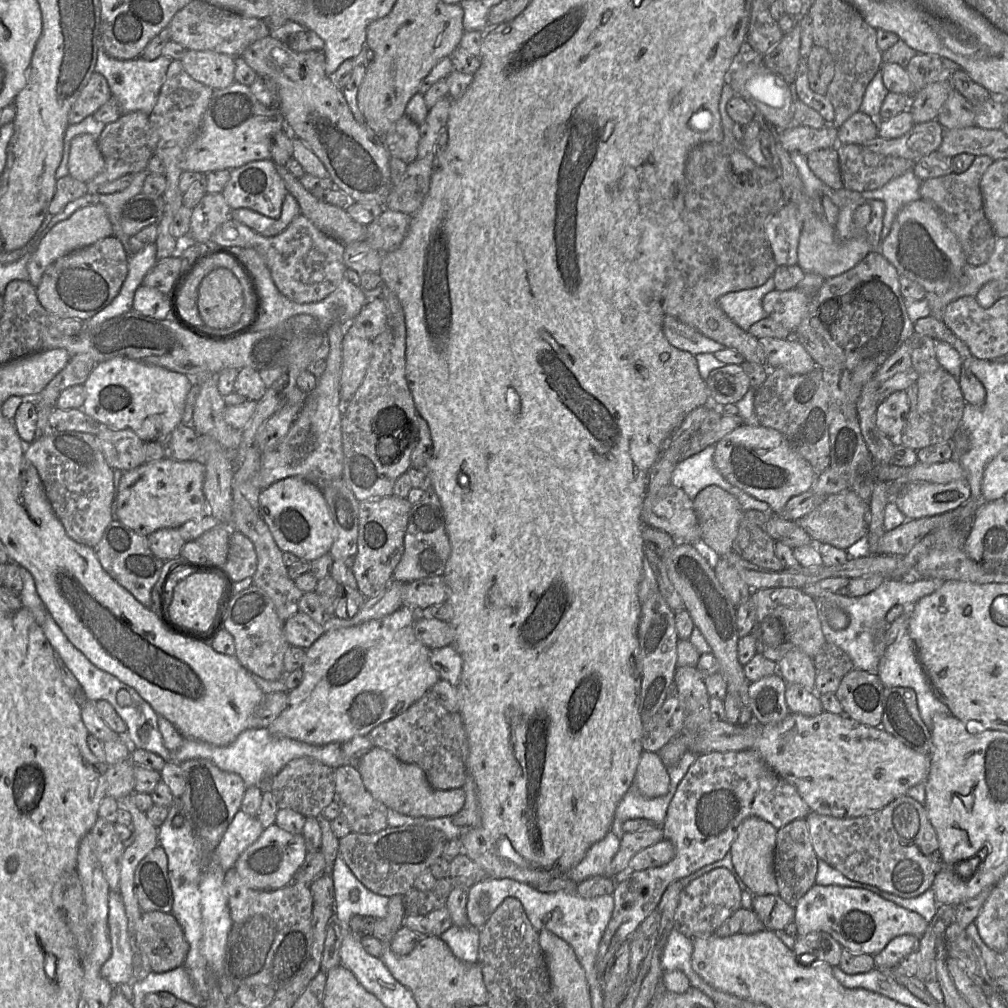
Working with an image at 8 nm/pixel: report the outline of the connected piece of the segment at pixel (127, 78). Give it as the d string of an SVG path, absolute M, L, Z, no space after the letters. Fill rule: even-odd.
M102 47L98 49L95 72L102 74L108 81L112 97L121 109L121 115L134 111L142 111L147 115L153 110L160 89L165 81L167 69L172 60L161 55L155 60L137 57L130 60L119 60L109 56Z

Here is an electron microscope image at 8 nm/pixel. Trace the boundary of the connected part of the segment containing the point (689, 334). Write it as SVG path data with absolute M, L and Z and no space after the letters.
M666 314L664 317L663 332L672 346L693 355L715 353L725 348L721 343L710 339L671 315Z

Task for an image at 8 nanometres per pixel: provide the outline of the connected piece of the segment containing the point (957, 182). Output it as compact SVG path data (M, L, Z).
M936 150L917 160L913 167L915 175L922 181L919 188L921 199L934 205L943 222L957 237L967 263L973 266L984 264L995 245L996 236L985 216L980 190L981 177L992 162L988 156L977 156L965 172L952 173L952 158Z

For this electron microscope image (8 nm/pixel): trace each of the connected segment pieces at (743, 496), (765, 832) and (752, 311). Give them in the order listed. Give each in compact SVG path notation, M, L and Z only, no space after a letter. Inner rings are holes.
M712 445L680 461L672 473L671 483L681 488L691 500L705 487L717 485L734 495L744 511L754 509L771 515L768 503L748 495L721 475L714 464L714 452L715 445Z
M756 816L746 818L738 828L737 836L730 848L732 863L751 893L758 896L778 895L778 885L774 874L774 853L777 829Z
M770 278L761 286L721 296L719 305L733 322L748 331L754 323L767 317L762 301L764 296L773 290L774 279Z

